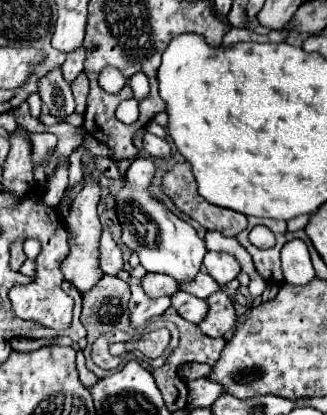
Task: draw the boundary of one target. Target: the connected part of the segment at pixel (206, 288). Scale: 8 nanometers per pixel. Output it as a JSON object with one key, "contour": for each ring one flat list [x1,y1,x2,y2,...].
{"contour":[[199,273,193,283,185,283,185,285,179,285,179,287,181,287,183,291,187,291,187,293,193,293,193,295,199,297,199,299,207,299,209,295,221,291,221,287,219,287,207,273]]}

